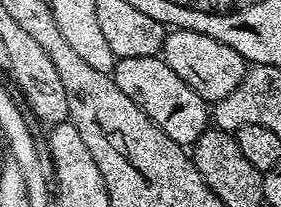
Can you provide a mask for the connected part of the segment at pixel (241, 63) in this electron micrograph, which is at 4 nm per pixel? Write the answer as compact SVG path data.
M171 29L164 34L161 57L165 65L169 65L169 69L173 69L173 73L177 73L177 77L181 77L181 81L185 81L185 85L196 91L208 105L221 101L221 97L229 97L229 93L241 85L249 69L247 60L229 49L229 45L205 33L182 29Z

